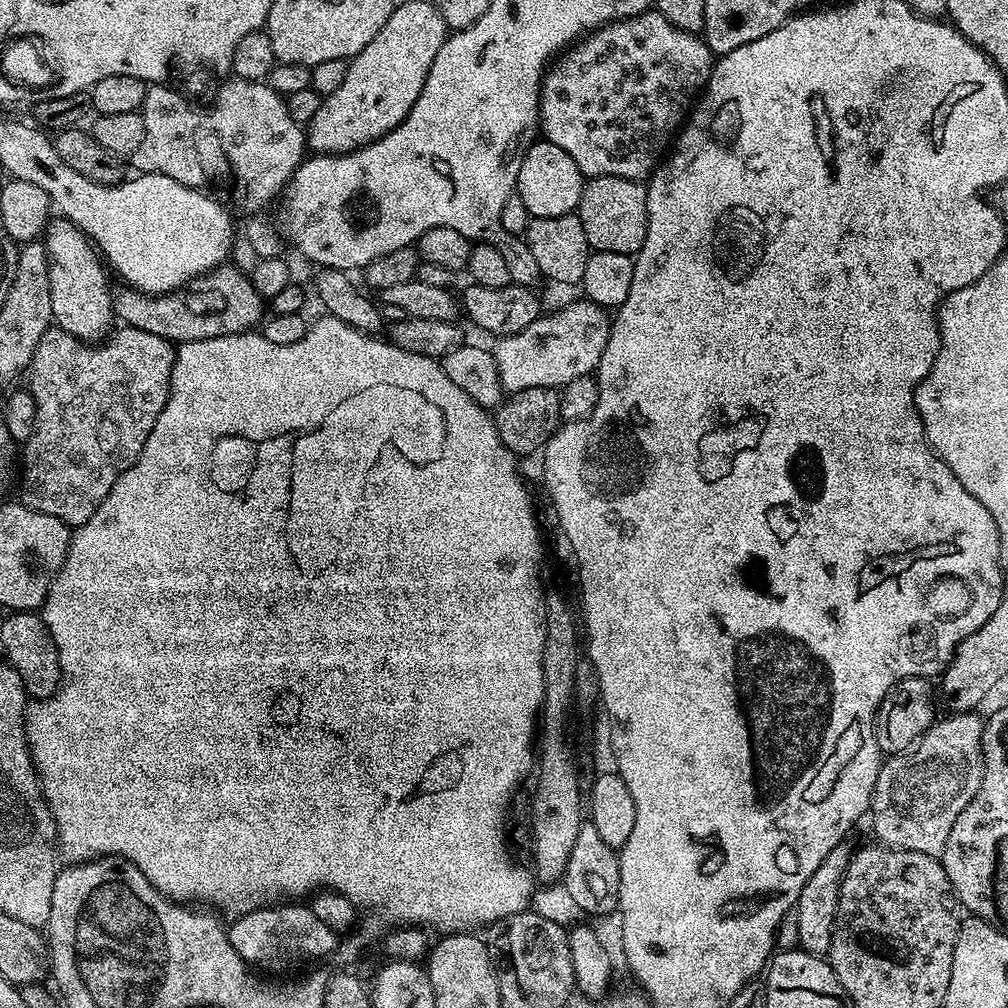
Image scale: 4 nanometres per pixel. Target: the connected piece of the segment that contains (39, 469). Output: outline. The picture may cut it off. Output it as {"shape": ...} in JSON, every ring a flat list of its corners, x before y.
{"shape":[[55,326,49,328,46,334,42,334,42,342,38,342,30,365,30,373,32,372,30,391,38,406,38,414,34,434,30,434,28,441,22,445,22,460,24,456,23,503,42,514,54,514,54,518,58,518,63,524,69,526,79,526,87,522,90,514,94,514,94,510,98,510,98,506,102,506,102,502,106,498,106,494,110,494,114,482,118,482,120,475,126,470,130,470,130,466,135,464,142,454,142,446,146,446,146,438,150,438,150,430,154,430,154,422,158,422,158,414,162,414,162,406,166,406,168,401,168,386,172,379,172,368,175,366,175,362,176,348,173,341,137,328,117,327,107,339,100,343,79,340,71,336,69,332,64,332,63,329]]}

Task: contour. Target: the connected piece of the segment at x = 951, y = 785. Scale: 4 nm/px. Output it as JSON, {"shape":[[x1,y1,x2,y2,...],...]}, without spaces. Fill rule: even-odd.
{"shape":[[975,711,958,712,955,714,945,715,943,718,937,719,932,727,928,729,926,735,919,741,918,746,911,750,892,754,881,763,880,773,876,779,876,785,872,791,872,802,870,805,870,817,872,816,872,828,876,831,875,839,879,841,885,848,897,848,903,852,917,852,918,854,926,854,927,856,943,857,944,847,950,838,950,832,954,830,954,822,958,822,958,814,962,814,962,810,966,810,966,806,976,797,978,790,982,786,982,778,984,777,984,726,985,721,976,717]]}

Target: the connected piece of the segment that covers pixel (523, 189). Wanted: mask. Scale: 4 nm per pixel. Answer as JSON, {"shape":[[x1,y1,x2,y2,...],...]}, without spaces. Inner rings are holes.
{"shape":[[540,138,528,147,522,158,522,167,518,170,514,194,522,198,529,217,571,216,580,207,585,183,586,178,578,170,578,162,574,162,574,158,566,154,566,150,562,150,562,146,554,146,554,142]]}

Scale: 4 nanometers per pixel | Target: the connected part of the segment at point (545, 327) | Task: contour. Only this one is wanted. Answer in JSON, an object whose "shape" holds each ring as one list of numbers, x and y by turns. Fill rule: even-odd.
{"shape":[[579,298,573,304,560,308,557,312,541,314,526,330,518,330,518,334,499,337,495,341,494,355,496,365,500,371,500,381,504,386,505,393,513,394,526,390,528,387,546,387,557,390,563,389,565,384,574,382,574,378,582,378,595,373,600,365,602,350,606,350,610,316,605,309,592,303,587,298]]}

